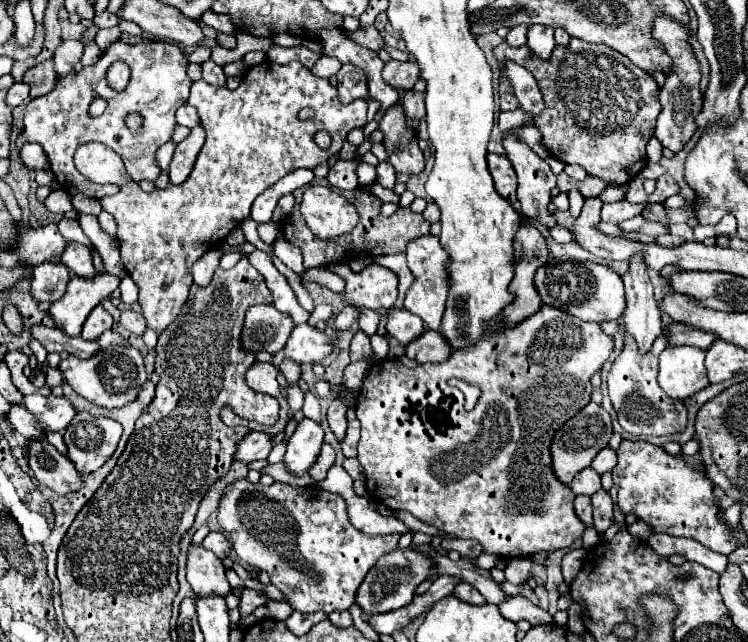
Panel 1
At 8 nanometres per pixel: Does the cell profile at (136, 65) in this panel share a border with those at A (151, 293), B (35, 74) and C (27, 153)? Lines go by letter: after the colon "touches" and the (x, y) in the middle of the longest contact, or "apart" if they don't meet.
A: touches (105, 182)
B: touches (45, 93)
C: touches (43, 151)

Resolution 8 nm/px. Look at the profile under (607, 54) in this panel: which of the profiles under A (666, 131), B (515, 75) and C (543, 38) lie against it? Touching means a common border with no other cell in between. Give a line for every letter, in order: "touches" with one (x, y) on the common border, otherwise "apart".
A: touches (658, 113)
B: touches (533, 77)
C: touches (540, 57)

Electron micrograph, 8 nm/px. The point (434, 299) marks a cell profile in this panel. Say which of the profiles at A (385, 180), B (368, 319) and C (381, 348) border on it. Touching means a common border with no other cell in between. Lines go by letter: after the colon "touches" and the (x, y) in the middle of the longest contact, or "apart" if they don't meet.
A: apart
B: apart
C: apart

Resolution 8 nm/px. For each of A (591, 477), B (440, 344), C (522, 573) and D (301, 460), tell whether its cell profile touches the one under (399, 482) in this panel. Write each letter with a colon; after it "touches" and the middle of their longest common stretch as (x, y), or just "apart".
A: touches (571, 489)
B: touches (437, 362)
C: touches (518, 557)
D: apart

